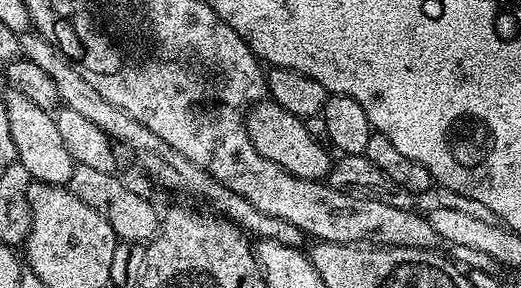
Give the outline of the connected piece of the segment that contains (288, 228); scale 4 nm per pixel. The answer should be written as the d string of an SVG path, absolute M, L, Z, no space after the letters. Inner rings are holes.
M35 31L21 33L18 38L23 57L30 59L30 63L34 63L41 71L46 71L46 75L50 75L50 79L54 81L54 87L58 87L61 106L82 115L89 123L95 123L97 127L102 127L102 131L108 138L118 143L121 141L136 156L137 163L148 172L150 180L157 181L164 189L173 189L176 193L189 193L192 197L201 197L209 205L209 207L207 206L209 210L220 214L223 220L231 222L253 238L282 243L286 247L294 249L300 249L303 246L302 243L306 241L306 235L298 227L294 227L294 223L286 223L286 219L266 215L266 211L258 211L258 207L254 207L254 203L250 203L248 199L242 199L242 195L230 191L230 187L222 187L222 183L218 183L218 179L214 179L210 174L202 171L200 167L190 163L190 159L186 159L186 155L174 151L174 147L170 147L170 143L162 143L162 139L158 139L158 135L154 135L154 131L150 131L142 123L138 123L138 119L126 115L126 111L122 111L122 107L114 107L114 103L109 103L105 97L98 95L98 91L94 91L94 87L90 87L90 83L86 83L86 79L82 79L82 75L78 75L78 71L69 63L66 55L62 55L59 47L51 45L48 40Z

